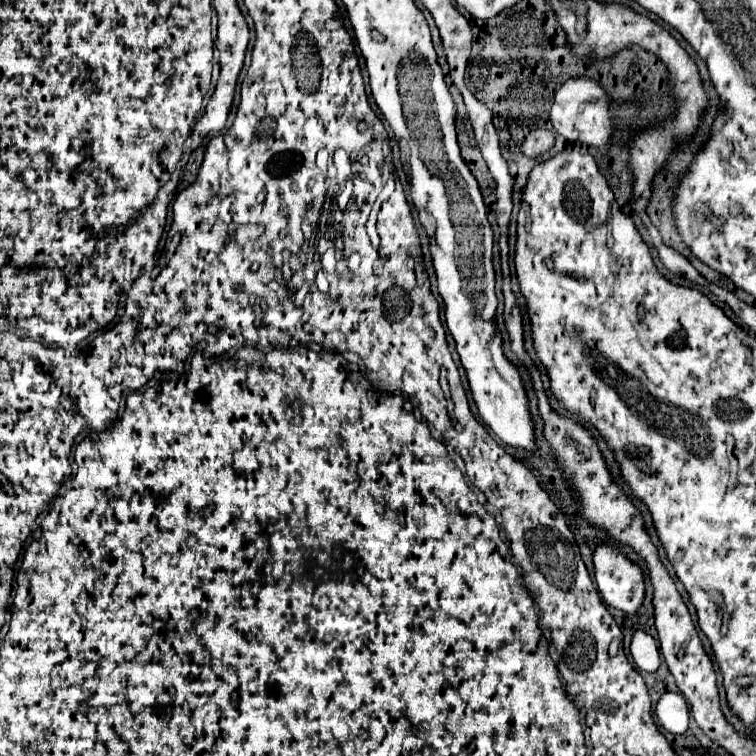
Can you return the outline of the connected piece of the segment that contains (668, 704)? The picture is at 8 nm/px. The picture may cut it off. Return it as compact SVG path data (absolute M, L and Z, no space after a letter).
M666 693L656 707L656 715L664 729L670 733L686 731L686 701L678 693Z

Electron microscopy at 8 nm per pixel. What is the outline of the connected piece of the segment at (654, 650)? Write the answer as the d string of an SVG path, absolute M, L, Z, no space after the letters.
M634 633L630 653L640 671L654 673L660 667L660 653L656 641L648 633Z

